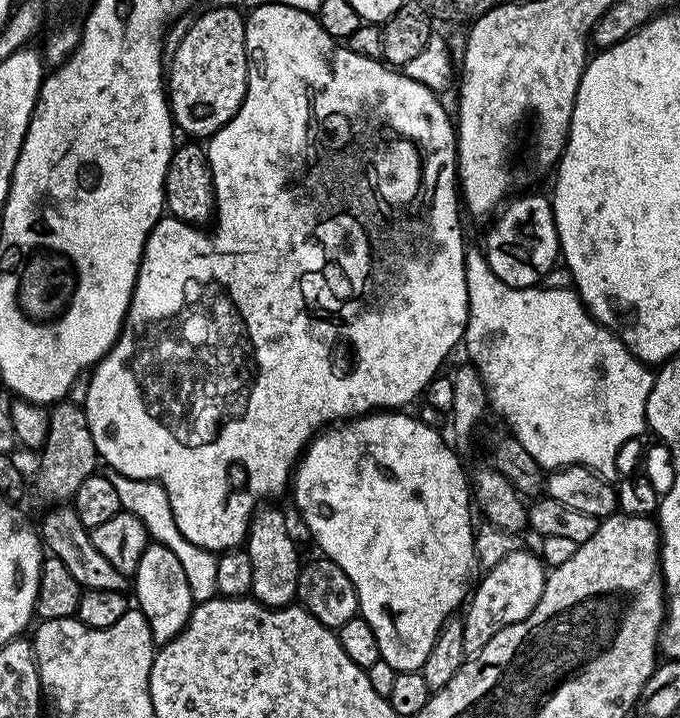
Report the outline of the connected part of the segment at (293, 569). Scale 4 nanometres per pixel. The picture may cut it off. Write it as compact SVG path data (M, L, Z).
M272 506L257 507L248 523L246 551L250 554L250 567L254 570L250 596L267 608L286 608L296 600L302 559L300 560L300 552L288 533L287 518L278 509L268 507Z

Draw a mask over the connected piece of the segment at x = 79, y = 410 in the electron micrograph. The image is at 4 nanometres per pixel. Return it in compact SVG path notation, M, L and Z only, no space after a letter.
M57 402L51 405L48 413L50 430L43 448L39 449L40 473L34 480L34 492L45 500L45 505L52 506L57 502L71 501L73 494L97 471L98 457L94 438L90 434L90 422L83 407L79 404Z

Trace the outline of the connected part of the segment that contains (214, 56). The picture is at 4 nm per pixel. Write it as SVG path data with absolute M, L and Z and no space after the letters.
M212 8L209 12L204 12L188 29L184 32L184 37L176 44L176 53L172 56L172 64L170 60L170 67L166 72L166 95L168 97L168 107L172 113L172 119L175 127L180 128L184 132L189 132L189 137L200 138L196 136L204 136L203 138L212 137L218 129L226 122L230 122L234 118L234 114L242 106L244 95L248 89L248 55L246 54L246 30L244 29L245 17L240 16L240 12L236 8Z

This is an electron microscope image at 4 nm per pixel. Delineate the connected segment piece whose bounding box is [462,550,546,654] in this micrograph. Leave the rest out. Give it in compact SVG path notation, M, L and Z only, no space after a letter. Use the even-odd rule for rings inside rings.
M521 550L514 554L506 554L506 558L498 562L498 566L487 569L483 575L481 580L479 577L462 612L464 622L462 642L466 642L468 654L480 652L482 646L486 646L486 642L490 642L494 634L498 634L498 630L514 622L522 622L522 618L526 618L530 610L538 606L538 598L542 598L546 579L546 565L535 551L532 553Z

